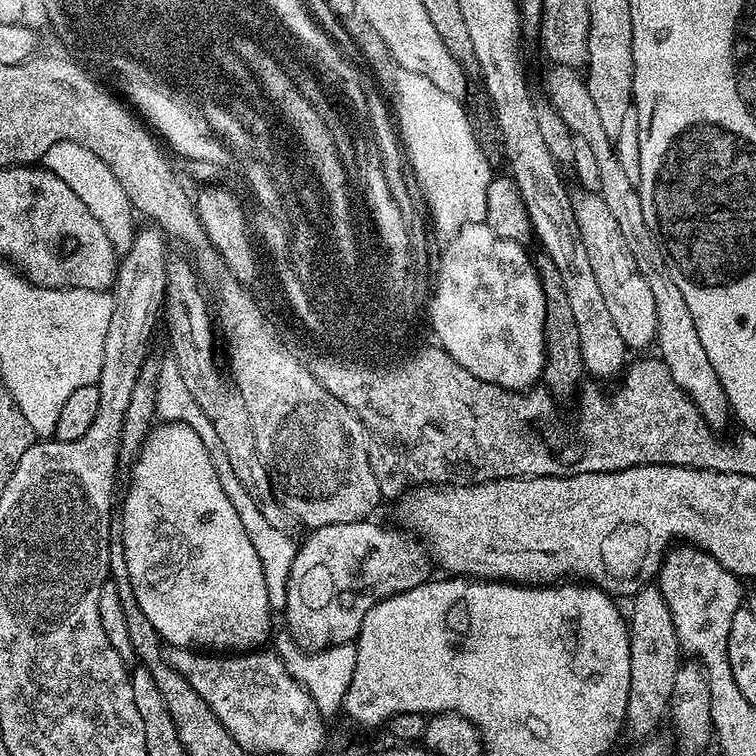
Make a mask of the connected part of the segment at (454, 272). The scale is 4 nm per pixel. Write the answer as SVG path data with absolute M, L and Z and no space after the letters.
M487 223L466 224L449 240L452 241L445 246L444 253L440 256L440 265L436 268L436 286L434 282L434 287L430 292L430 299L426 304L426 316L432 319L432 328L436 331L438 338L436 340L439 346L451 354L463 368L470 370L470 374L474 374L486 382L513 390L531 389L535 385L532 383L535 380L537 383L542 376L542 369L544 367L544 323L546 322L546 298L542 290L540 276L536 272L533 257L531 255L528 257L527 247L523 243L499 237Z

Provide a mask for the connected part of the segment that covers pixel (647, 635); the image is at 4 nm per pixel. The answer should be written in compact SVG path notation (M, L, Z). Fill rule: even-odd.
M659 587L639 588L631 597L632 609L627 609L626 623L630 642L630 694L626 702L626 728L636 738L648 738L657 731L660 719L665 719L668 702L674 690L674 674L682 663L680 643L674 630L674 618L670 618L670 606L662 598Z

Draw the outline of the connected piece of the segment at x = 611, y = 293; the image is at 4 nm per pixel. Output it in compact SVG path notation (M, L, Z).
M577 191L572 197L572 205L582 243L590 258L590 267L594 269L594 279L598 281L598 290L602 290L602 298L614 318L614 326L618 334L622 334L622 342L629 350L651 345L658 326L654 297L650 294L646 278L642 278L638 265L634 263L634 254L630 254L630 246L626 246L626 238L622 238L622 229L618 227L617 220L610 214L603 198L595 192Z

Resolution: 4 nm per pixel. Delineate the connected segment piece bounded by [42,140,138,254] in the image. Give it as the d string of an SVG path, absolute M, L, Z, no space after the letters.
M69 140L55 143L44 155L42 162L49 172L61 178L62 182L65 182L66 186L70 186L70 190L73 190L74 194L82 199L86 208L90 210L91 216L101 223L116 252L118 254L128 252L138 231L137 225L134 226L136 214L132 203L129 202L129 196L114 177L113 171L90 149Z

